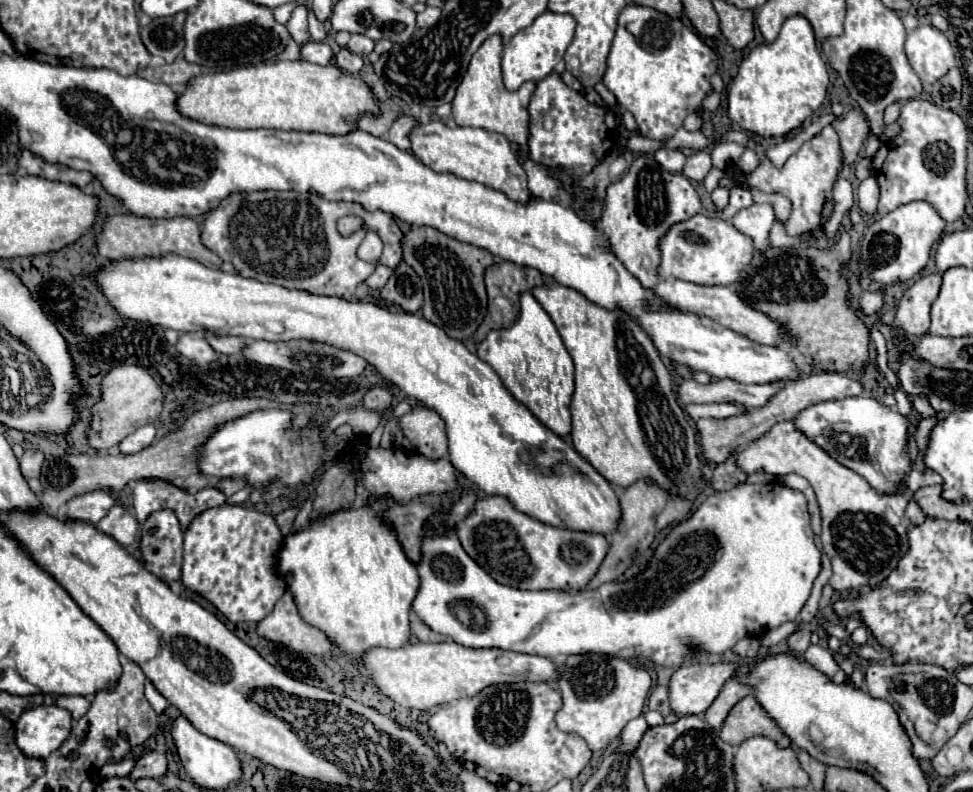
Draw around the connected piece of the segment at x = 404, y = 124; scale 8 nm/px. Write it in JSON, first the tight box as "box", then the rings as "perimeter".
{"box":[388,114,418,150],"perimeter":[[[402,114],[402,116],[392,124],[392,128],[390,128],[390,132],[388,132],[388,140],[390,140],[392,144],[396,144],[396,148],[400,148],[400,150],[410,150],[410,138],[408,138],[408,134],[410,134],[410,130],[412,130],[416,124],[418,124],[418,120],[416,120],[414,116]]]}

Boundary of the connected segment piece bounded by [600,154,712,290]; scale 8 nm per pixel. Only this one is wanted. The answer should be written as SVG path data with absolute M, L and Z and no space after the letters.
M640 154L630 170L614 184L608 186L606 192L606 208L600 220L600 228L604 230L604 234L608 234L610 244L612 244L612 254L626 266L626 270L630 274L634 274L642 288L652 290L658 282L658 266L660 266L660 238L664 238L664 232L668 232L668 228L672 228L672 224L678 224L680 220L690 220L692 216L696 216L696 212L700 214L712 214L706 208L702 208L700 198L696 194L696 190L692 188L692 184L688 182L688 178L684 174L670 174L664 168L660 168L660 164L656 164L656 160L652 160L652 154Z

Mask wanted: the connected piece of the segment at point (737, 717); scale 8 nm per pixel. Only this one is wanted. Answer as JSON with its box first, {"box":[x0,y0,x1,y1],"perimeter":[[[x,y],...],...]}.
{"box":[718,694,790,746],"perimeter":[[[748,694],[732,708],[732,712],[728,712],[718,736],[732,746],[738,746],[750,736],[766,736],[778,742],[778,746],[790,746],[788,736],[784,736],[780,726],[764,712],[764,708],[760,708],[754,694]]]}

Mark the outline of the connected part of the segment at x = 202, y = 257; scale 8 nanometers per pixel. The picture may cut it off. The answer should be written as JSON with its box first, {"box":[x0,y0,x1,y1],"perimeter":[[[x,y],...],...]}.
{"box":[96,214,222,268],"perimeter":[[[134,214],[108,216],[102,232],[96,238],[96,248],[108,260],[138,258],[138,256],[164,256],[168,252],[174,252],[174,254],[192,258],[192,260],[196,260],[208,268],[220,268],[222,266],[222,260],[200,242],[200,228],[192,218],[154,220],[154,218],[140,218]]]}

